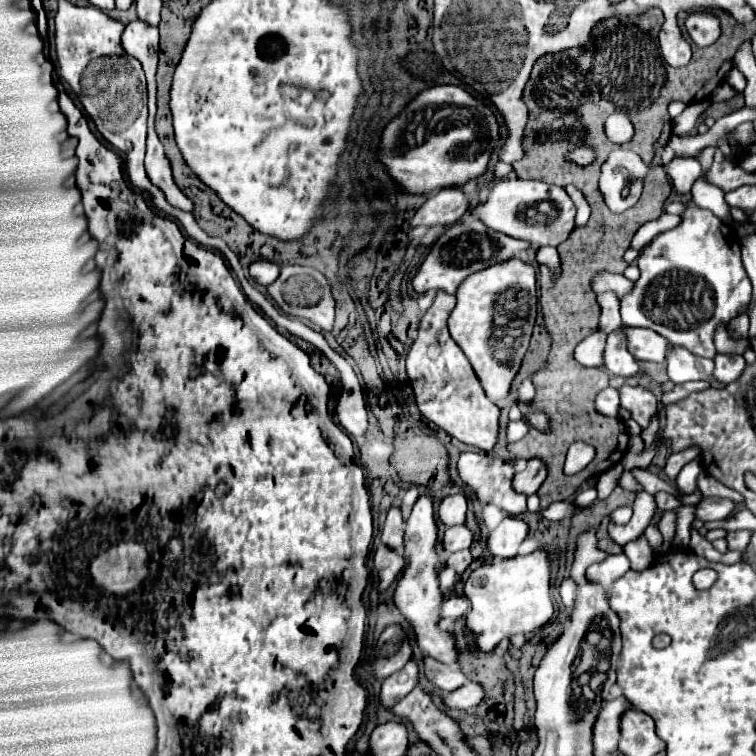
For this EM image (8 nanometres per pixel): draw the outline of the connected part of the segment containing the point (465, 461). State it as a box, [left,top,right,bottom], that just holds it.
[459,452,527,516]

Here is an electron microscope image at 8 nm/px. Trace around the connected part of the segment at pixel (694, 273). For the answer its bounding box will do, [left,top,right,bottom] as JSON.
[621,200,751,358]

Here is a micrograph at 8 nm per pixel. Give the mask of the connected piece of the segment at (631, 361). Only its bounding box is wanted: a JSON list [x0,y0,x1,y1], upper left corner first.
[603,330,639,376]

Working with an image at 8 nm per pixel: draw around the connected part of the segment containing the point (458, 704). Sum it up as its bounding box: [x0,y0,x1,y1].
[443,682,485,710]

